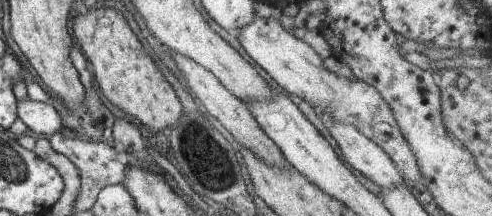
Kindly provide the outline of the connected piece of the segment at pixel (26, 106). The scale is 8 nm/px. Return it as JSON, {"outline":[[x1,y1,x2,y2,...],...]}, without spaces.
{"outline":[[24,99,17,101,17,115,22,121,38,135,52,135,63,131,62,119,50,104]]}

